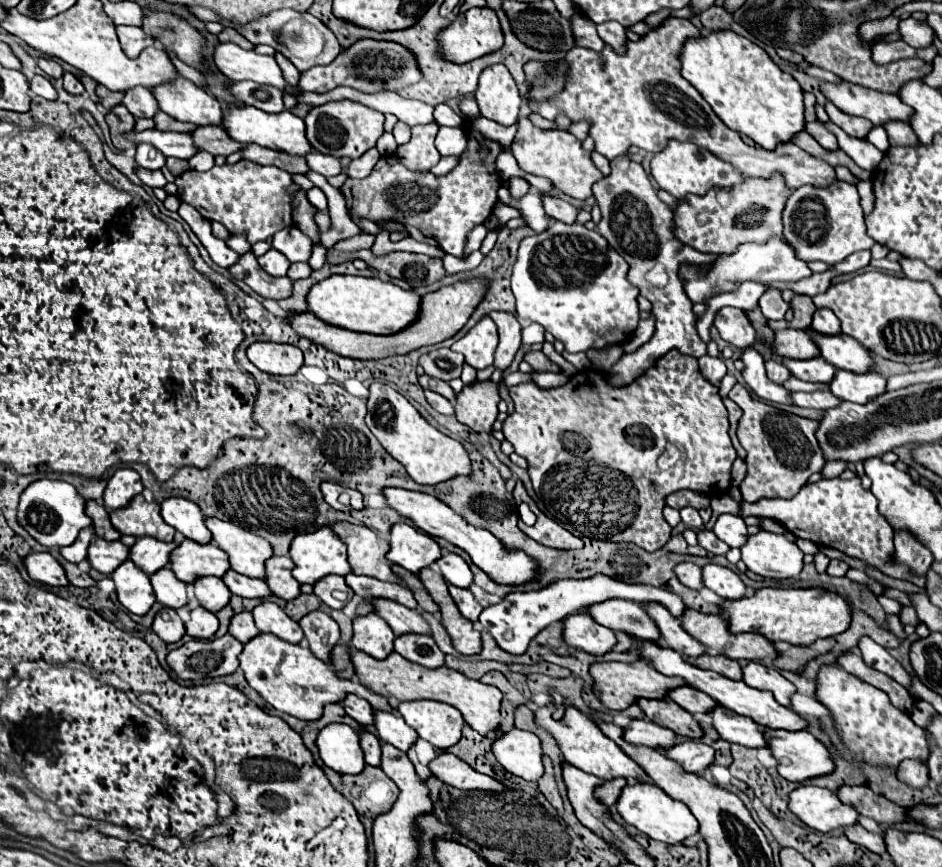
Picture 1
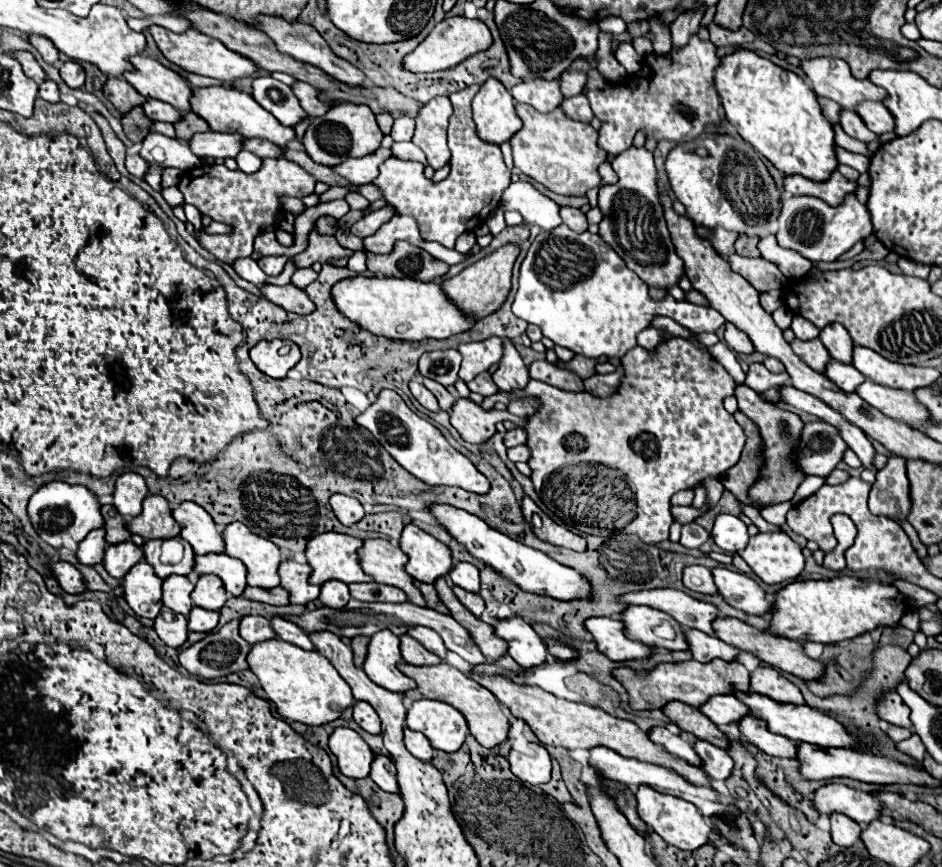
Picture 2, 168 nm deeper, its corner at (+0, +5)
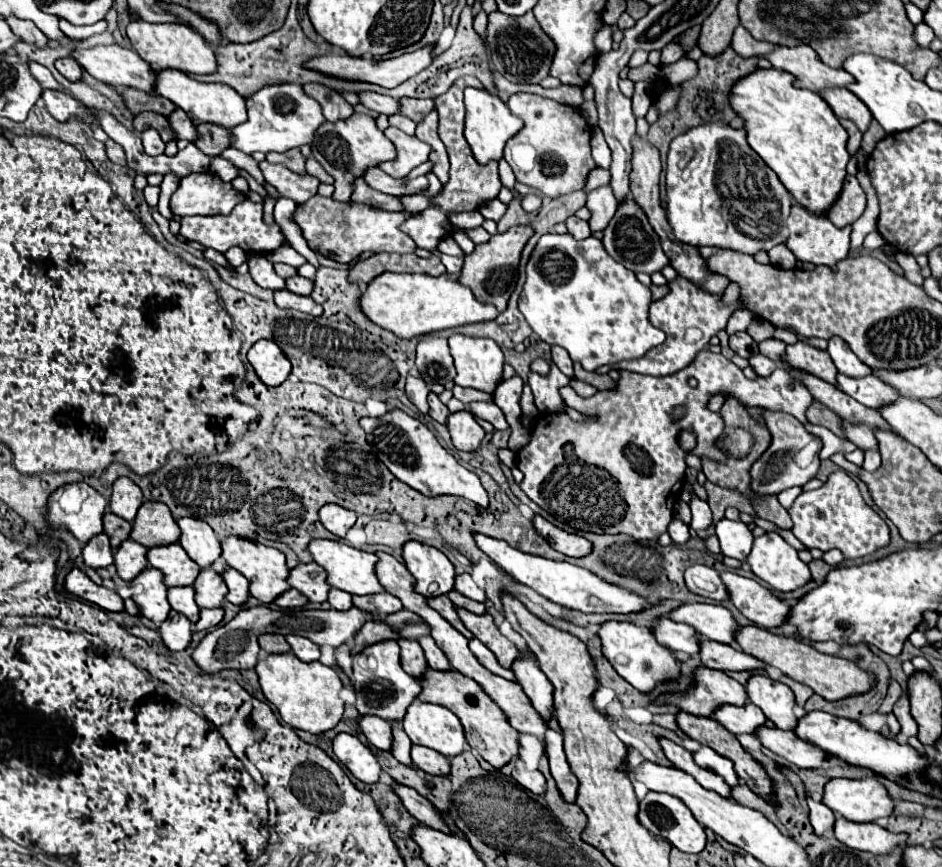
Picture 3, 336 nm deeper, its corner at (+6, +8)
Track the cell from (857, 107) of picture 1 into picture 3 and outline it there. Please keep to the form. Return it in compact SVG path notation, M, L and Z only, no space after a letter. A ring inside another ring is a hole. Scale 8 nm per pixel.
M774 47L772 53L762 55L772 63L778 71L788 71L796 77L796 87L806 87L810 91L822 91L826 87L846 87L854 81L854 77L842 69L832 69L824 65L810 47Z

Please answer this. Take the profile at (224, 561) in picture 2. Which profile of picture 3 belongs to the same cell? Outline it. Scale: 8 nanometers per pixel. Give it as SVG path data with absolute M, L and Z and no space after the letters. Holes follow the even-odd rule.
M226 569L222 573L222 577L226 579L226 585L228 585L226 601L230 601L232 605L244 605L248 601L248 597L250 597L248 579L244 575L238 575L238 571L234 571L234 569Z

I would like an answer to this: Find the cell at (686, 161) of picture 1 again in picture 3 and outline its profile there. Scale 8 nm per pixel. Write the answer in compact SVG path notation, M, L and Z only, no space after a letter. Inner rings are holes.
M710 121L690 131L678 135L670 143L668 151L668 169L666 169L666 219L680 243L694 245L694 247L718 247L718 249L732 249L744 255L756 255L758 251L770 251L772 247L786 243L788 227L786 219L792 209L792 197L782 187L780 179L774 175L754 151L746 143L746 129L732 129L728 123ZM684 147L692 147L696 155L700 155L700 165L692 169L688 179L682 179L682 171L678 169L678 161L684 157Z

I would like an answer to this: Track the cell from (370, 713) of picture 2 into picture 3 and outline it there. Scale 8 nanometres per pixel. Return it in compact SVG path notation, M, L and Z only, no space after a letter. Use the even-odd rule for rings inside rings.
M368 715L366 719L360 717L360 729L370 745L380 751L392 751L392 727L390 723Z

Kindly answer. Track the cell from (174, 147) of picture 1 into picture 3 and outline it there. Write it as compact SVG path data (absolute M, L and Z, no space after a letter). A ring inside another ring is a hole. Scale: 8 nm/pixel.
M296 83L266 87L258 93L254 93L254 97L250 97L246 101L246 109L248 109L248 119L242 125L232 129L232 133L234 133L232 147L240 149L248 155L254 151L284 153L292 147L310 145L314 141L314 133L326 121L322 115L320 103L316 99L308 97L302 91L302 87Z

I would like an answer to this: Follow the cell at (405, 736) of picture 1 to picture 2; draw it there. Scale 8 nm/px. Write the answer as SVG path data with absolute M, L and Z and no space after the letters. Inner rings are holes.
M408 726L404 728L404 746L410 754L414 754L416 758L420 760L430 760L432 754L434 754L434 748L430 746L428 738L424 738L424 734L416 732L416 730L410 730Z

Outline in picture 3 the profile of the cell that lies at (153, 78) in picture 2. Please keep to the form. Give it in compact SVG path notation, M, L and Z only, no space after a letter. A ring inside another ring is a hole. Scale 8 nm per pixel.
M94 45L86 49L74 49L70 55L102 83L112 83L116 89L134 87L146 93L152 91L154 71L130 47Z

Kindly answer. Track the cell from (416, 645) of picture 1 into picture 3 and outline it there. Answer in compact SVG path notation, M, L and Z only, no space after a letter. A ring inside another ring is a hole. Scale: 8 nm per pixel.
M400 639L400 657L402 657L402 667L406 669L408 675L420 679L426 673L426 657L424 651L420 647L418 641L410 641L410 639Z

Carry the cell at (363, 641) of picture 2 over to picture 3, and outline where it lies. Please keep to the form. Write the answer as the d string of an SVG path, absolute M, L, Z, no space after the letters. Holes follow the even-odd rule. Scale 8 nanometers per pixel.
M368 621L368 623L364 623L362 625L362 629L356 633L356 637L354 637L354 655L356 653L360 653L364 647L368 647L368 645L374 645L374 643L380 643L380 641L388 641L388 639L400 639L400 633L398 631L394 631L390 625L386 625L386 623L372 623L372 621Z

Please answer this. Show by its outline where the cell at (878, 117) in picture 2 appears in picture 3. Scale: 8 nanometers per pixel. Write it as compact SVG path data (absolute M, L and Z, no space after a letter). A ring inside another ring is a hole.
M832 87L832 89L822 89L820 97L832 107L832 111L838 119L854 121L860 131L868 129L872 115L868 113L868 107L854 93L850 93L848 89L842 89L842 87Z

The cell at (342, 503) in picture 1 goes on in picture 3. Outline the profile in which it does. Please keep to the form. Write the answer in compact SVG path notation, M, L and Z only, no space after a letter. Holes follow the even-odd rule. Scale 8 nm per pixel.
M326 505L320 509L320 523L336 537L344 539L346 531L356 523L354 511L346 511L344 507L338 505Z

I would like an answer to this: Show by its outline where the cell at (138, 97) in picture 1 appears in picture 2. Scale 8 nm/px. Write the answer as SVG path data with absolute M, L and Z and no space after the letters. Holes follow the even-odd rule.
M146 98L146 102L142 104L142 110L144 110L144 116L148 116L150 120L162 120L162 122L170 122L170 124L180 120L180 116L182 116L182 112L178 112L170 104L154 100L154 98Z

